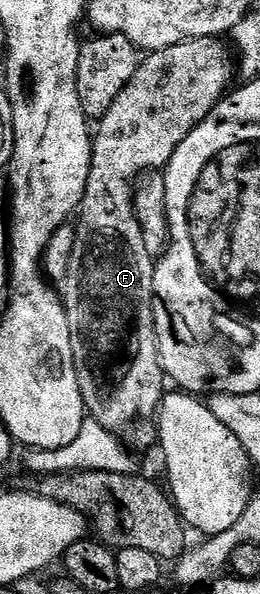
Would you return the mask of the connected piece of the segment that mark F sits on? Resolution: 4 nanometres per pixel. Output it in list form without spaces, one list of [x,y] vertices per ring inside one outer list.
[[[208,36],[207,38],[195,38],[194,40],[188,40],[187,42],[179,42],[175,46],[167,46],[167,50],[159,50],[158,52],[148,53],[148,55],[144,57],[145,61],[143,61],[137,69],[132,69],[129,80],[125,83],[125,85],[123,85],[122,90],[118,96],[113,97],[111,106],[107,109],[104,109],[103,115],[105,115],[105,117],[102,118],[101,125],[99,125],[98,128],[96,125],[95,135],[92,137],[93,157],[91,158],[91,166],[89,167],[89,173],[87,174],[87,190],[85,191],[85,197],[81,200],[81,207],[79,209],[79,217],[81,216],[81,221],[76,221],[75,224],[77,229],[77,241],[75,242],[75,250],[69,259],[69,269],[67,270],[67,274],[65,275],[63,281],[63,287],[65,287],[65,292],[63,288],[63,303],[65,306],[65,313],[69,319],[69,333],[71,334],[71,350],[73,351],[73,361],[75,362],[75,374],[79,378],[79,390],[83,394],[83,402],[85,403],[86,413],[88,413],[91,419],[93,419],[95,422],[99,422],[99,426],[103,426],[105,429],[107,429],[111,435],[117,437],[117,439],[120,440],[121,443],[130,450],[136,450],[136,448],[149,448],[152,446],[152,444],[154,447],[155,441],[157,440],[157,426],[155,423],[157,419],[157,409],[161,407],[161,399],[165,397],[165,393],[167,391],[167,377],[165,375],[165,371],[163,370],[163,366],[161,365],[161,359],[159,358],[157,331],[155,330],[155,314],[153,313],[153,301],[155,299],[153,294],[153,270],[155,267],[155,258],[151,254],[147,254],[147,245],[143,243],[143,230],[139,230],[139,218],[135,214],[135,206],[133,205],[133,190],[139,177],[142,174],[150,170],[164,169],[165,165],[171,162],[171,158],[175,154],[175,150],[183,142],[183,138],[187,138],[187,134],[191,134],[191,130],[195,130],[195,126],[199,122],[206,120],[208,116],[213,113],[213,107],[215,107],[215,105],[218,104],[220,100],[224,100],[227,93],[230,91],[231,85],[229,85],[229,83],[232,82],[233,76],[235,78],[235,60],[231,55],[231,52],[231,57],[229,57],[228,50],[225,49],[221,43],[222,41],[220,39]]]

